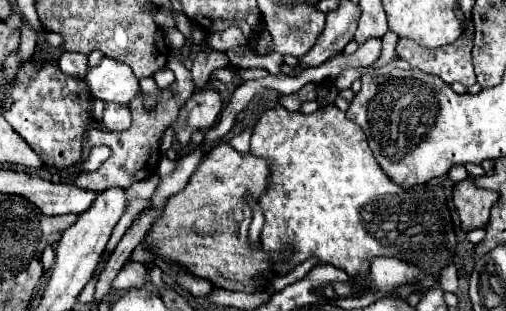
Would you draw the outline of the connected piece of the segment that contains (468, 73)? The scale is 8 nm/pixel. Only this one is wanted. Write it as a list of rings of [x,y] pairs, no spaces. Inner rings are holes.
[[[463,34],[457,42],[441,48],[425,48],[413,40],[401,38],[397,52],[413,68],[419,68],[427,74],[439,76],[443,82],[463,82],[465,86],[475,84],[475,72],[471,64],[471,36]]]

